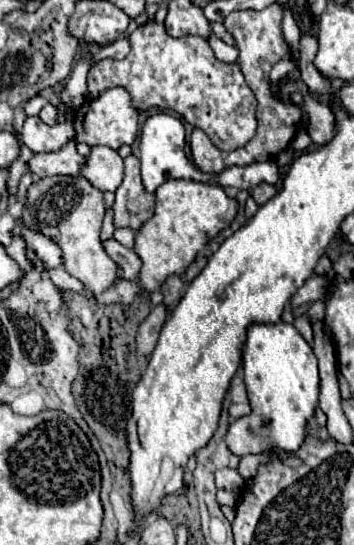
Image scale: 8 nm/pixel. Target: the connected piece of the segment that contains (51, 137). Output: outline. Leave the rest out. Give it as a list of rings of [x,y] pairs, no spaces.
[[[39,116],[27,118],[23,124],[23,144],[33,152],[57,152],[75,138],[73,120],[67,118],[63,124],[47,126]]]

